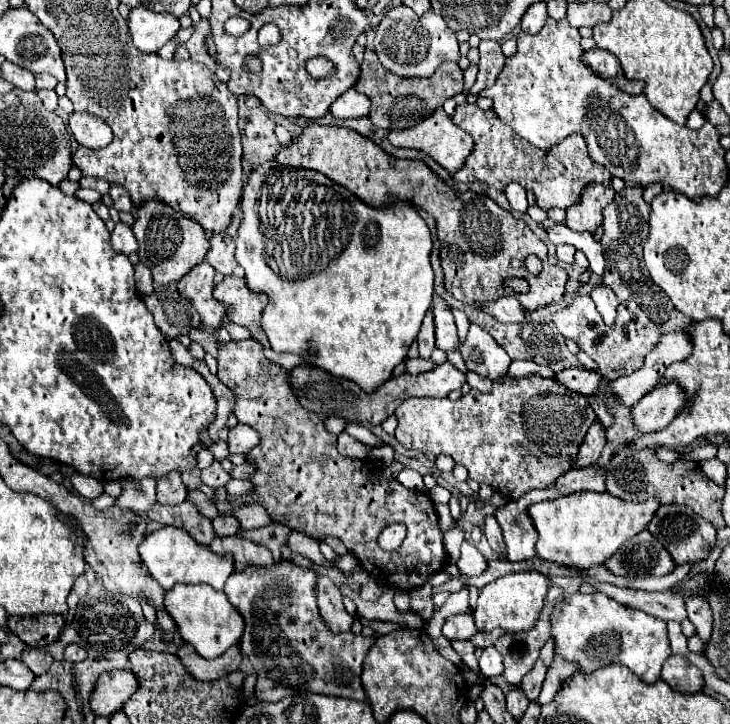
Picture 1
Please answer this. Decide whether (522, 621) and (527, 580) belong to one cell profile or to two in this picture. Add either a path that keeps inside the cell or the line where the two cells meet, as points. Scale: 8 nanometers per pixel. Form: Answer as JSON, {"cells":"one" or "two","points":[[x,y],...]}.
{"cells":"one","points":[[524,601]]}

